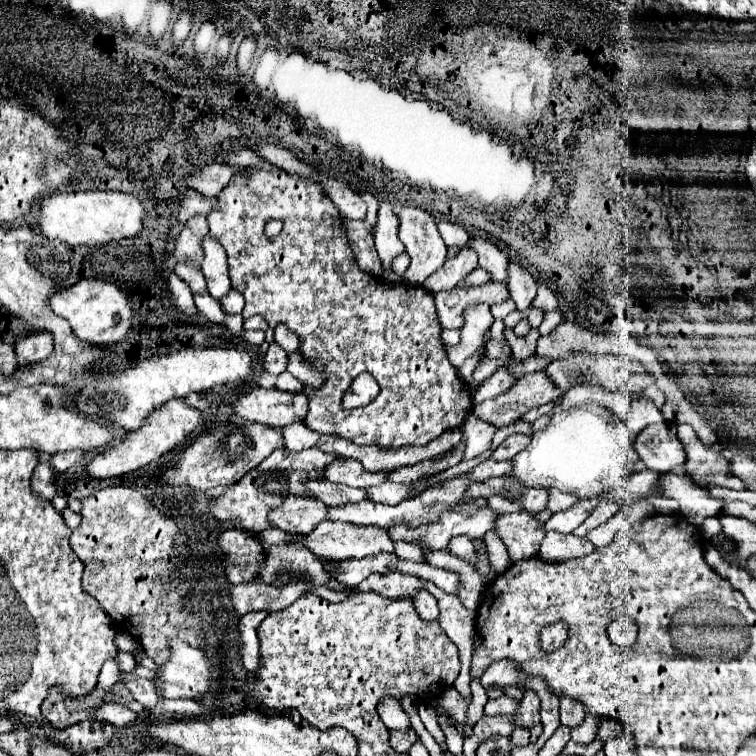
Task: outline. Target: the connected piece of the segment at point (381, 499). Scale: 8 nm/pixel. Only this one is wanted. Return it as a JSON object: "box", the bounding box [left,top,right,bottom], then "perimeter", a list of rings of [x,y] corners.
{"box":[366,483,412,505],"perimeter":[[[382,483],[382,485],[372,485],[366,489],[366,495],[374,503],[384,503],[384,505],[396,505],[404,501],[410,495],[412,485],[394,485],[394,483]]]}

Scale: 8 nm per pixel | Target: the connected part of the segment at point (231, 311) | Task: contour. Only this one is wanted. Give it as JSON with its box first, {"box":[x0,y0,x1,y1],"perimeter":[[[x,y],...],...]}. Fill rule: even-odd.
{"box":[220,291,244,315],"perimeter":[[[230,291],[226,297],[220,299],[220,305],[222,305],[222,311],[226,315],[240,315],[242,313],[242,307],[244,307],[244,297],[238,295],[238,291]]]}

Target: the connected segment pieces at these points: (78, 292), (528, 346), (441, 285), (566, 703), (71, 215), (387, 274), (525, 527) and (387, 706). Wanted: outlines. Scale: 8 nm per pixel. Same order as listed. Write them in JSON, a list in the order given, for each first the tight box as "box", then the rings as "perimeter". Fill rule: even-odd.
[{"box":[48,279,132,345],"perimeter":[[[82,279],[76,285],[54,293],[48,301],[48,307],[64,317],[70,327],[72,333],[82,339],[82,341],[90,341],[96,345],[112,345],[118,343],[120,339],[124,339],[132,327],[132,307],[128,297],[114,285],[102,279]]]},{"box":[504,328,540,361],"perimeter":[[[505,328],[504,334],[506,339],[508,339],[510,349],[512,349],[512,355],[514,355],[516,359],[520,359],[520,361],[522,361],[522,359],[528,359],[530,355],[534,355],[534,353],[536,353],[536,341],[538,341],[538,337],[540,337],[538,329],[530,331],[530,333],[528,333],[528,337],[524,337],[524,339],[516,337],[514,332],[508,328]]]},{"box":[424,247,478,293],"perimeter":[[[464,247],[454,259],[448,259],[444,263],[444,267],[440,267],[440,271],[436,271],[428,277],[428,283],[424,283],[424,289],[434,291],[434,293],[454,289],[476,267],[478,267],[476,251],[470,247]]]},{"box":[560,699,584,727],"perimeter":[[[560,699],[560,717],[562,717],[562,725],[564,727],[578,727],[584,721],[584,707],[582,703],[576,703],[576,699]]]},{"box":[34,191,146,245],"perimeter":[[[76,191],[54,193],[40,201],[40,215],[34,223],[34,231],[46,239],[62,241],[66,245],[104,245],[110,241],[134,237],[142,229],[146,215],[144,205],[128,193],[120,191]]]},{"box":[374,201,404,283],"perimeter":[[[388,201],[380,203],[374,241],[376,241],[376,249],[378,249],[378,255],[380,255],[382,265],[384,265],[384,277],[382,279],[386,283],[402,281],[390,267],[392,259],[404,251],[404,245],[398,239],[398,217],[394,213],[394,207]]]},{"box":[496,513,546,561],"perimeter":[[[512,513],[512,515],[498,515],[496,531],[508,547],[512,561],[532,559],[540,551],[540,543],[546,535],[544,525],[536,519],[536,515]]]},{"box":[378,699,412,729],"perimeter":[[[382,699],[378,703],[378,711],[380,711],[380,719],[384,721],[384,725],[388,729],[412,729],[410,717],[404,711],[404,707],[400,705],[400,701],[396,699]]]}]

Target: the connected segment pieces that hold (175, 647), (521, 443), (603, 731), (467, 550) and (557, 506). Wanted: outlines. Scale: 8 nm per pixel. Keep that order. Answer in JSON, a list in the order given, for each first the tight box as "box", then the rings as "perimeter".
[{"box":[156,639,210,699],"perimeter":[[[180,639],[168,641],[172,655],[156,671],[158,691],[166,699],[194,699],[210,689],[210,663],[204,653]]]},{"box":[492,433,530,459],"perimeter":[[[516,433],[516,435],[510,435],[502,441],[502,445],[498,445],[498,449],[492,453],[494,459],[512,459],[516,453],[520,453],[526,445],[530,443],[530,437],[528,435],[522,435],[522,433]]]},{"box":[596,719,622,743],"perimeter":[[[602,719],[602,721],[600,721],[598,735],[596,735],[598,741],[606,743],[608,739],[618,737],[618,735],[622,735],[622,723],[620,723],[620,721],[614,721],[614,719]]]},{"box":[448,535,476,567],"perimeter":[[[460,535],[460,537],[454,537],[454,539],[450,541],[448,549],[450,549],[452,553],[456,553],[458,557],[466,559],[468,563],[472,563],[472,565],[476,567],[476,555],[472,555],[472,553],[474,553],[474,551],[472,551],[474,547],[472,547],[472,539],[470,539],[470,537],[466,537],[466,535]]]},{"box":[548,489,580,513],"perimeter":[[[552,489],[552,491],[550,491],[548,509],[552,509],[552,513],[556,513],[556,511],[562,511],[562,509],[568,509],[568,507],[576,505],[578,501],[580,501],[580,499],[576,499],[576,495],[564,495],[562,491]]]}]

